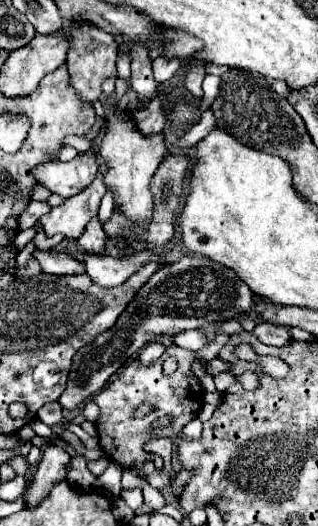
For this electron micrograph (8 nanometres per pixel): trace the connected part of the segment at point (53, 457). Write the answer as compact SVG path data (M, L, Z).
M47 446L45 448L43 458L37 464L37 470L33 474L33 480L23 494L25 508L37 508L41 504L41 500L51 492L51 488L57 482L65 480L69 460L71 460L71 456L61 446Z

